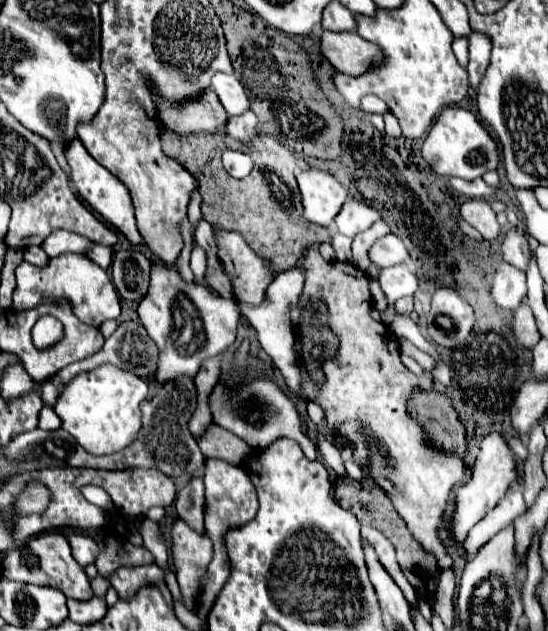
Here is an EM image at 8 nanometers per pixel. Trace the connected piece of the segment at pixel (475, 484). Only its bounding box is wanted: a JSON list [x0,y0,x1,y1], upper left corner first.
[453,433,517,543]

